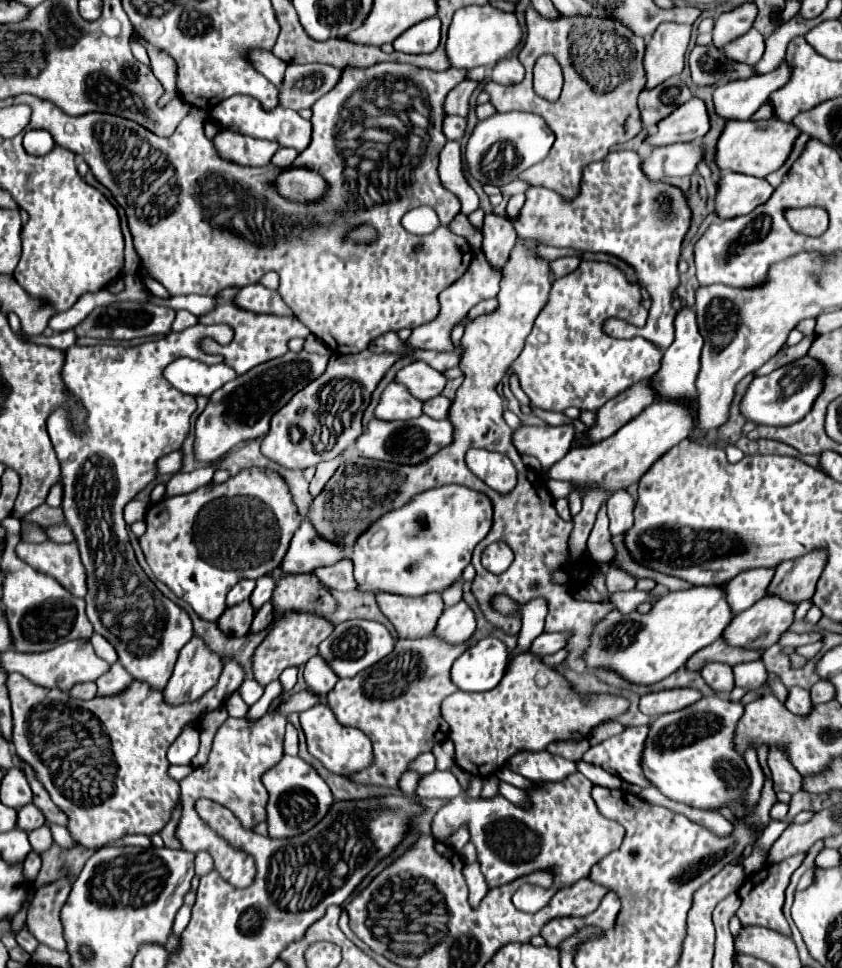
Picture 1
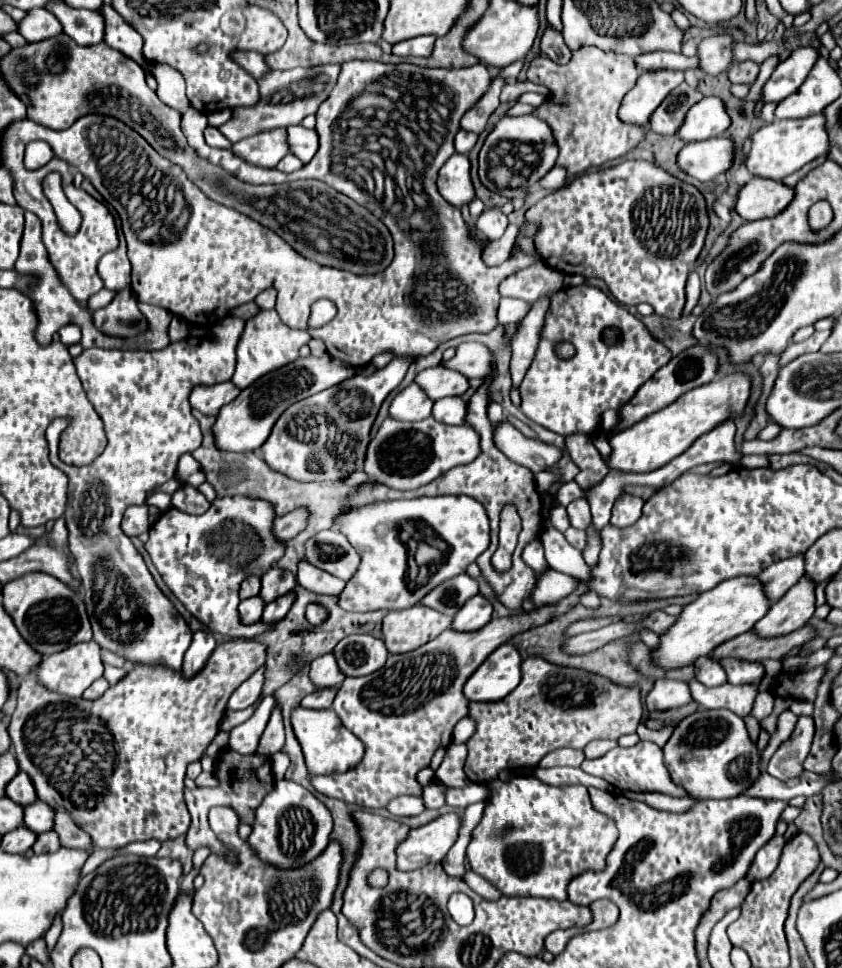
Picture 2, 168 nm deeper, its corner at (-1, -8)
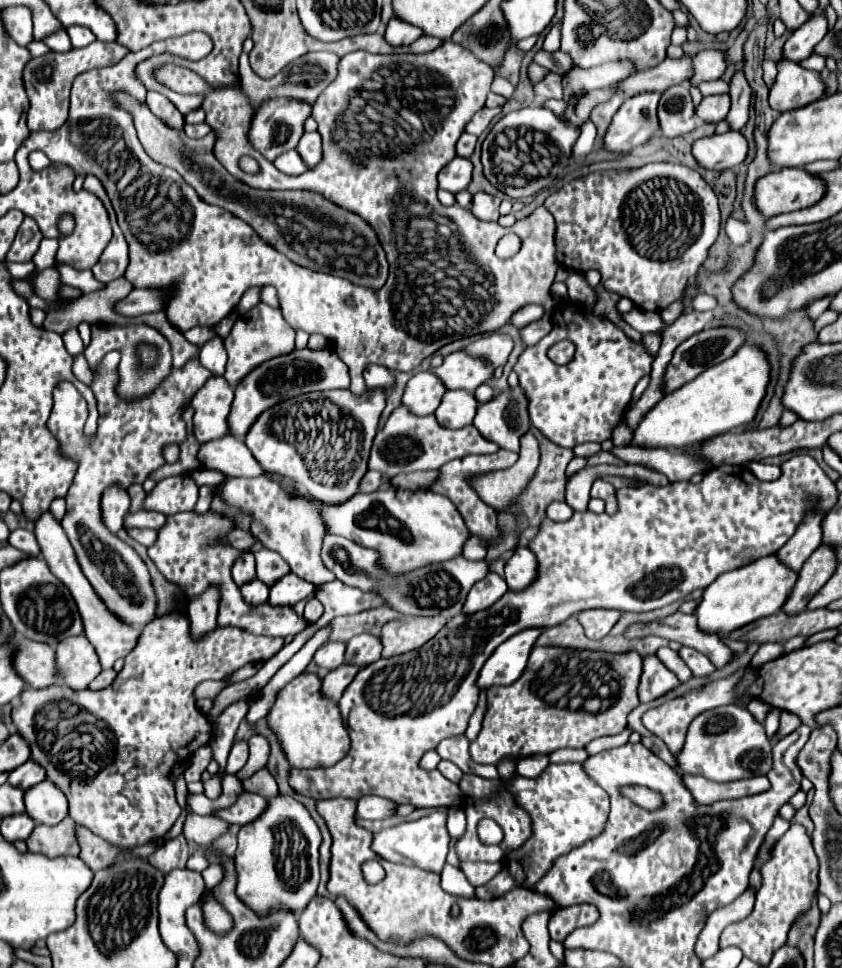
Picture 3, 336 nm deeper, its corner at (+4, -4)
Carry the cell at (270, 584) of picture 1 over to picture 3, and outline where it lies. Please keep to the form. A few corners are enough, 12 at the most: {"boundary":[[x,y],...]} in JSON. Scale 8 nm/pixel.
{"boundary":[[271,549],[255,553],[257,577],[265,585],[289,573],[289,565]]}

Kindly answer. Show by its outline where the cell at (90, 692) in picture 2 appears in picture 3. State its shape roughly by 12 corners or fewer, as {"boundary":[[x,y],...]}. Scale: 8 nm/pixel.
{"boundary":[[105,669],[91,681],[91,689],[105,689],[117,677],[115,669]]}

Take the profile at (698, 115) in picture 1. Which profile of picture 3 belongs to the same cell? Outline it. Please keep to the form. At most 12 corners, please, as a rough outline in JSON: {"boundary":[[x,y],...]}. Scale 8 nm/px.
{"boundary":[[709,95],[697,107],[707,123],[719,123],[731,107],[729,95]]}

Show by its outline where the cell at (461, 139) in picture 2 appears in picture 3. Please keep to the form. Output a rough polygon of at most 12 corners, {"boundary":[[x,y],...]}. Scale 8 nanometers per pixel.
{"boundary":[[463,133],[457,141],[457,155],[469,159],[477,137]]}

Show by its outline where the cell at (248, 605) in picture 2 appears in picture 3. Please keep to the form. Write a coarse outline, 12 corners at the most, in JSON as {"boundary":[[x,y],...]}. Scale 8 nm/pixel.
{"boundary":[[259,579],[241,585],[243,599],[259,605],[269,599],[269,587]]}

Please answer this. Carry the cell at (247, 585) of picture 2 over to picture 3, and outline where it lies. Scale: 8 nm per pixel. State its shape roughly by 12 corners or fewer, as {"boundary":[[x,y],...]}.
{"boundary":[[243,551],[233,563],[231,577],[243,585],[255,577],[255,557]]}

